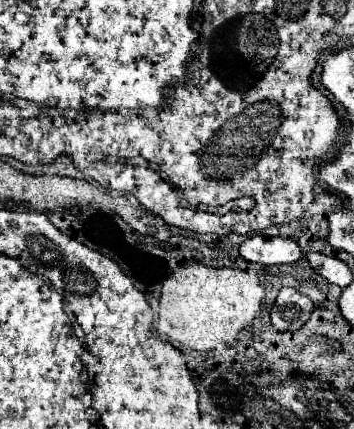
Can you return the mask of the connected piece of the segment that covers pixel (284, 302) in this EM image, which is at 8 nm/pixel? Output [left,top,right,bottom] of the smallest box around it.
[270,287,314,331]

